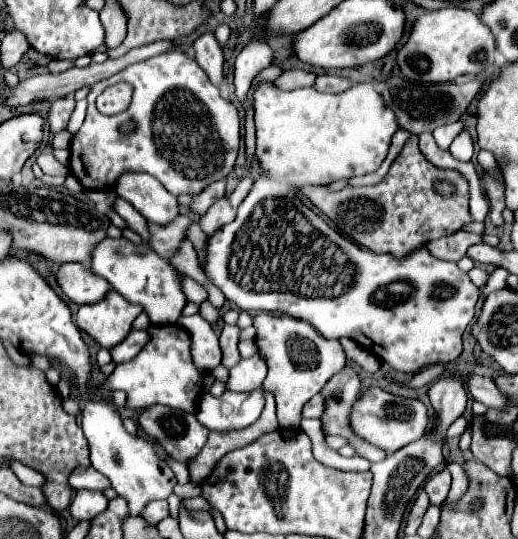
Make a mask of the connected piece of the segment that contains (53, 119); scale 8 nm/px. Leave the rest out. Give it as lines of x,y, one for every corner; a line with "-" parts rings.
71,95
53,101
53,105
49,109
49,119
47,119
51,133
59,133
59,131
67,129
67,123
69,123
73,109
75,109
75,101

